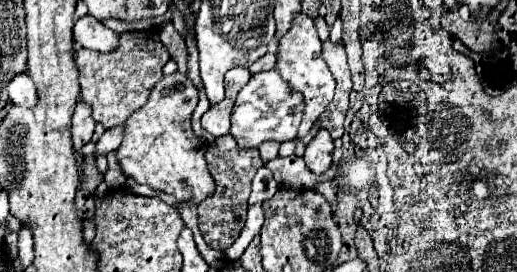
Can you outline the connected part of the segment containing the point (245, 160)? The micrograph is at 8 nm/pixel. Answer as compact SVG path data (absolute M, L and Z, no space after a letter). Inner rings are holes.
M229 134L217 138L215 144L211 144L207 148L205 158L209 164L209 172L211 172L213 180L217 182L217 192L197 206L199 230L201 230L207 246L223 252L241 234L241 228L243 228L245 216L247 216L247 198L251 192L251 180L253 180L255 172L263 166L263 160L261 160L257 148L249 148L249 150L239 148L235 144L235 138Z

